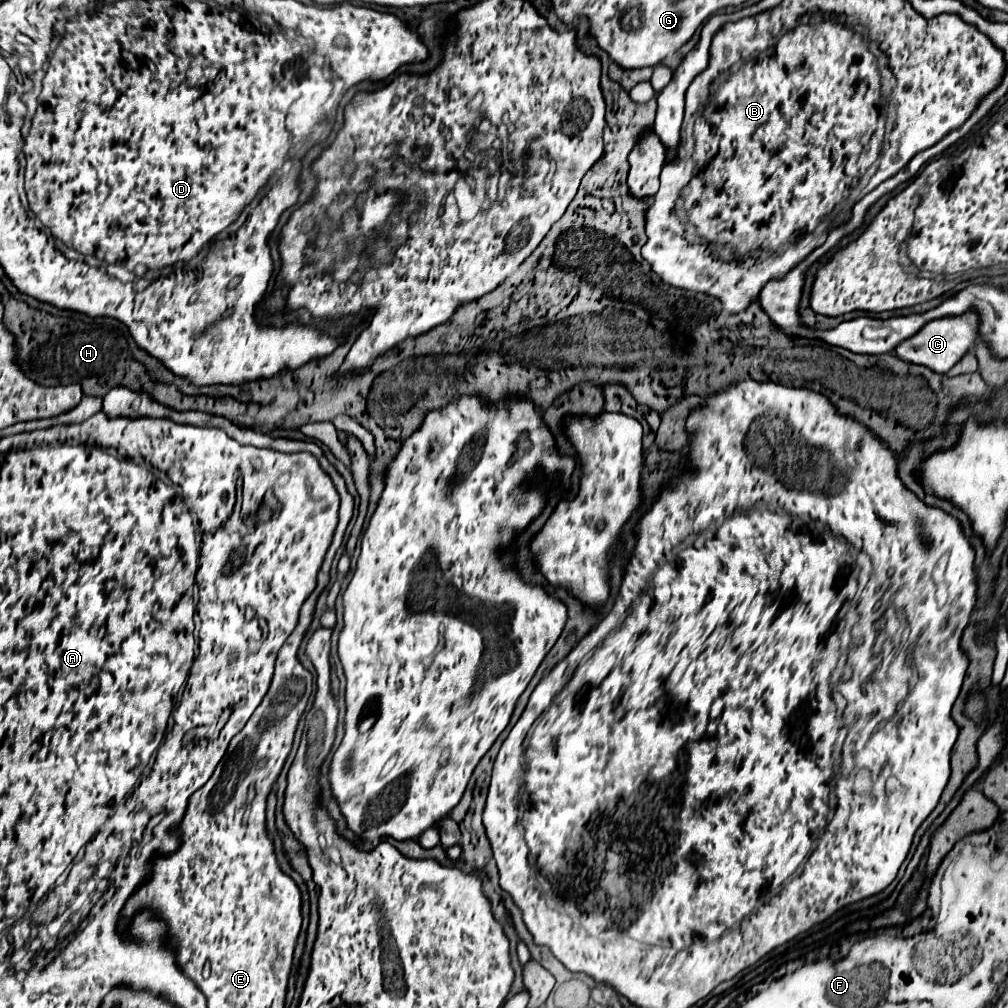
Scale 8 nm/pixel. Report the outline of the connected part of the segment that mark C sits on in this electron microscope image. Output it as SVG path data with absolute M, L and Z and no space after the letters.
M976 309L966 311L964 315L954 315L954 317L944 317L944 319L934 319L928 321L912 339L906 339L900 343L894 353L910 363L916 365L926 365L938 373L946 373L980 337L980 315L976 315Z

